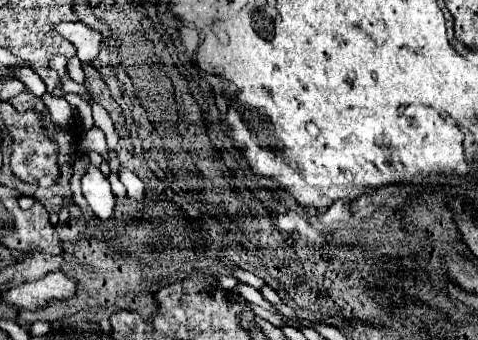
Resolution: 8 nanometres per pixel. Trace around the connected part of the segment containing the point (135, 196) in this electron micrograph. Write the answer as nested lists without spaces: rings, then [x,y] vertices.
[[[121,169],[119,179],[121,179],[121,183],[125,185],[127,195],[129,195],[133,201],[137,201],[137,203],[145,201],[145,195],[147,195],[145,183],[143,183],[135,173],[131,173],[131,171],[127,171],[127,169]]]

